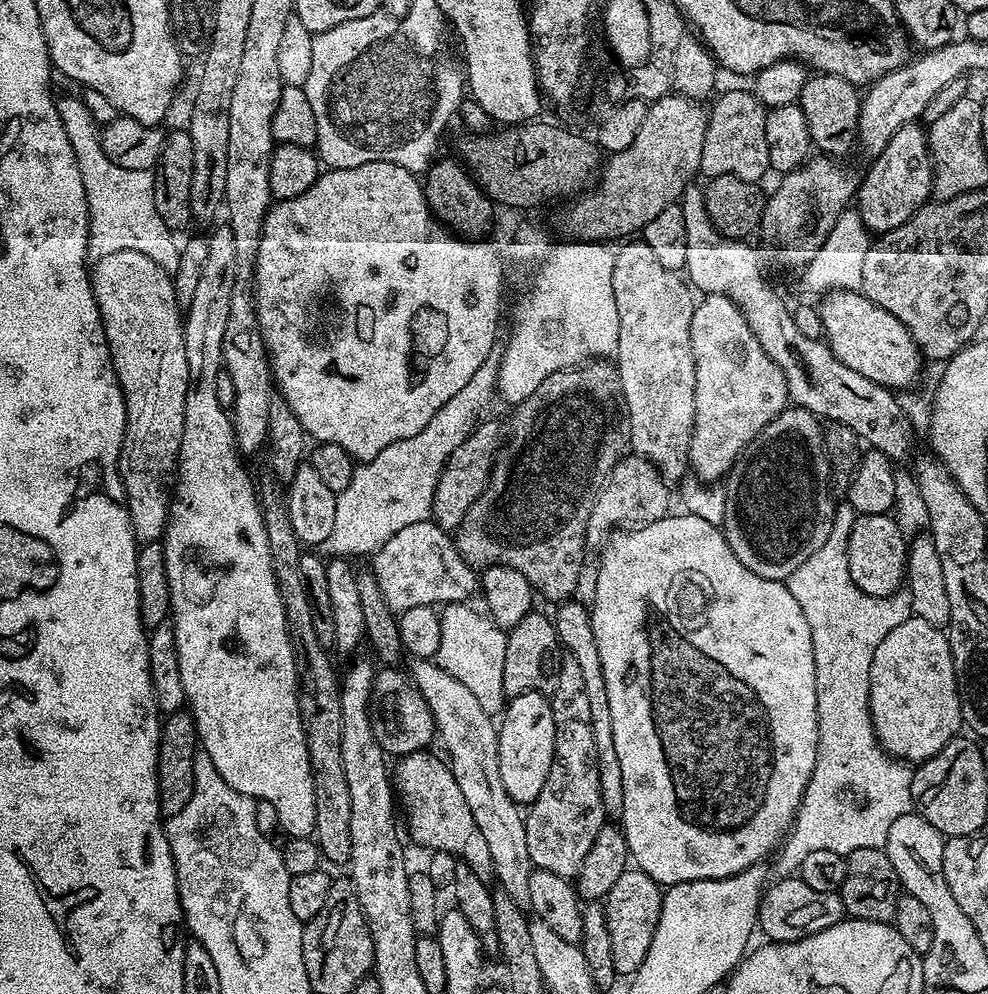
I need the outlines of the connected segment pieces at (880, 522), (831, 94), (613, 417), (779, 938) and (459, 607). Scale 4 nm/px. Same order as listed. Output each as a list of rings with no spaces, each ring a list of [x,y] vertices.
[[[888,514],[857,515],[854,526],[850,530],[850,542],[848,543],[848,576],[854,578],[854,586],[871,596],[890,596],[894,592],[901,591],[906,580],[908,567],[908,545],[905,529],[899,519],[891,520]]]
[[[834,74],[809,75],[798,101],[802,114],[806,114],[806,126],[817,153],[829,158],[841,158],[858,144],[858,122],[862,92],[857,85],[846,82]]]
[[[604,358],[555,372],[530,394],[530,398],[515,405],[513,412],[516,413],[512,416],[512,437],[503,441],[492,464],[488,484],[455,529],[456,549],[471,568],[483,570],[495,564],[510,566],[530,581],[539,595],[541,592],[548,600],[564,602],[580,584],[588,523],[596,496],[616,463],[624,459],[630,444],[620,372],[615,363]]]
[[[789,878],[787,880],[776,880],[765,891],[760,899],[760,919],[758,921],[759,931],[765,932],[767,939],[772,942],[790,942],[800,940],[804,936],[813,936],[830,926],[837,924],[839,920],[845,919],[846,913],[844,903],[840,900],[839,892],[819,892],[806,886],[806,882],[799,878]]]
[[[467,603],[445,604],[439,613],[441,622],[441,642],[435,654],[436,663],[453,678],[458,678],[462,686],[467,686],[482,710],[493,714],[503,713],[506,697],[502,686],[502,666],[506,663],[506,642],[508,634],[499,628],[491,616],[483,611],[475,612],[467,608]]]

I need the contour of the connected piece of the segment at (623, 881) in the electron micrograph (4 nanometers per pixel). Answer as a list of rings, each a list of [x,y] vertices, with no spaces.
[[[629,867],[614,882],[603,901],[606,910],[606,926],[610,926],[610,943],[614,953],[614,970],[617,977],[631,978],[636,975],[638,966],[646,958],[646,950],[650,950],[650,942],[654,938],[654,930],[658,926],[658,918],[662,914],[664,892],[650,874],[640,871],[639,868]]]

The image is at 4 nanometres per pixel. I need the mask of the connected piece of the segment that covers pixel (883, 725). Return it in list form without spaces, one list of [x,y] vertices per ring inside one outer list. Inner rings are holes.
[[[912,616],[894,626],[870,662],[870,710],[878,742],[905,762],[929,760],[961,731],[960,695],[945,629]]]

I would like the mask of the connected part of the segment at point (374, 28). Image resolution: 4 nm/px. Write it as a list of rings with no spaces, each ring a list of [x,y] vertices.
[[[383,10],[372,12],[366,18],[354,18],[350,22],[342,22],[325,32],[318,32],[312,38],[313,54],[310,57],[310,74],[303,84],[306,98],[310,98],[310,106],[314,109],[314,126],[316,127],[316,143],[318,159],[321,165],[333,168],[353,168],[366,162],[394,162],[406,170],[417,174],[427,173],[434,157],[436,147],[440,144],[440,135],[444,127],[452,120],[452,115],[460,108],[460,95],[466,92],[466,76],[463,71],[444,53],[444,36],[440,31],[446,28],[446,21],[439,10],[433,11],[432,28],[413,18],[400,19],[390,16]]]

